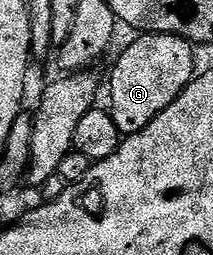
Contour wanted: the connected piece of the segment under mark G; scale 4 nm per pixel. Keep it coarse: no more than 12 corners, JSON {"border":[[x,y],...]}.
{"border":[[143,34],[111,68],[109,111],[124,137],[197,75],[179,36]]}

